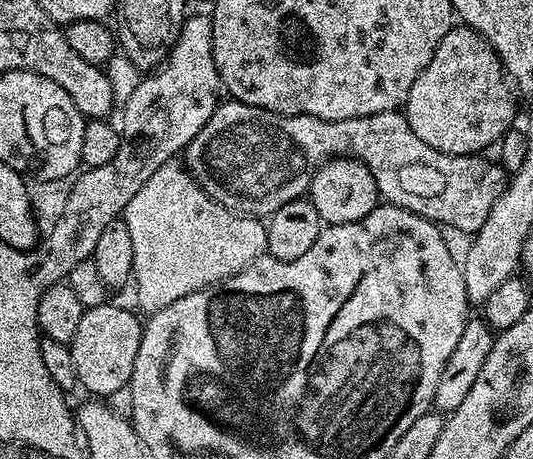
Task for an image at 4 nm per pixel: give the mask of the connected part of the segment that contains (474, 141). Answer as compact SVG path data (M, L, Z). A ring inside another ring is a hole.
M456 25L446 33L446 37L442 37L430 65L422 69L418 81L410 85L410 93L402 113L408 119L410 129L414 129L414 133L418 133L418 137L422 137L422 141L426 141L430 149L438 149L441 153L451 155L484 153L491 143L492 146L499 144L500 138L513 130L516 99L512 96L511 89L513 90L510 80L491 45L478 32L463 25Z

